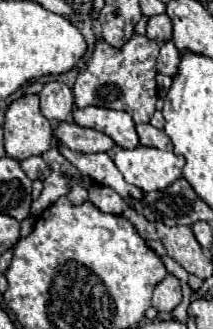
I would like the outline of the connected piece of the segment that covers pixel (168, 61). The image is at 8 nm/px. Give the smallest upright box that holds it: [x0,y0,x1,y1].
[157,41,181,77]

